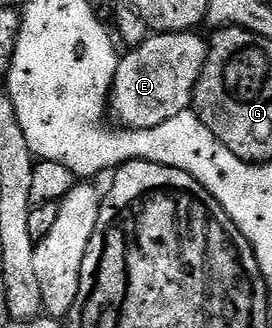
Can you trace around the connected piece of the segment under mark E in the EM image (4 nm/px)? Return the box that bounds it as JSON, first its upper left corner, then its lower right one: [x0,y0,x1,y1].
[108,32,208,129]

